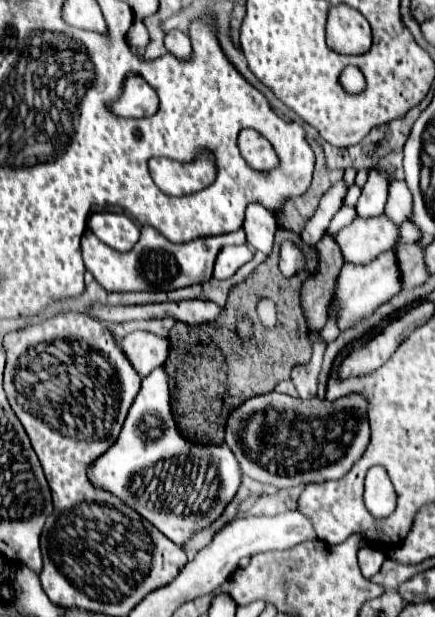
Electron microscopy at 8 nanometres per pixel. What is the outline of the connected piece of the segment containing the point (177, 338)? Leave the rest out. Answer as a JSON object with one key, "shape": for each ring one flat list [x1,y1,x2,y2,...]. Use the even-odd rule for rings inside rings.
{"shape":[[278,230,276,240,274,240,274,248,270,252,270,254,274,254,274,258,268,258,264,264,260,264,244,282,232,286,230,296,228,296,228,302,234,302,234,318,240,318,242,314,256,318,258,300,262,296,274,300,276,310,278,310,278,324,272,330,266,330,256,320,256,338,252,342,236,340,236,334,232,332,232,328,224,328,224,326,216,326,216,328,208,326,208,324,188,326,184,322,176,322,170,330,170,352,164,362,164,370,166,370,168,382,170,382,170,398,174,398,178,402,174,408,174,418,178,422,180,432,188,434,190,442,194,442,194,444,208,444,208,442,210,444,224,444,224,426,226,426,228,414,232,414,232,408,244,404,252,396,272,392,278,382,290,378,290,370,296,364,304,364,310,358,308,328,306,328,302,306,300,306,300,286,302,286,308,270,304,266,304,270,300,270,300,274,296,274,296,278,284,278,284,274,280,274,278,260,280,260,280,244,284,238,292,240,292,242,300,242,300,238,294,232]]}

